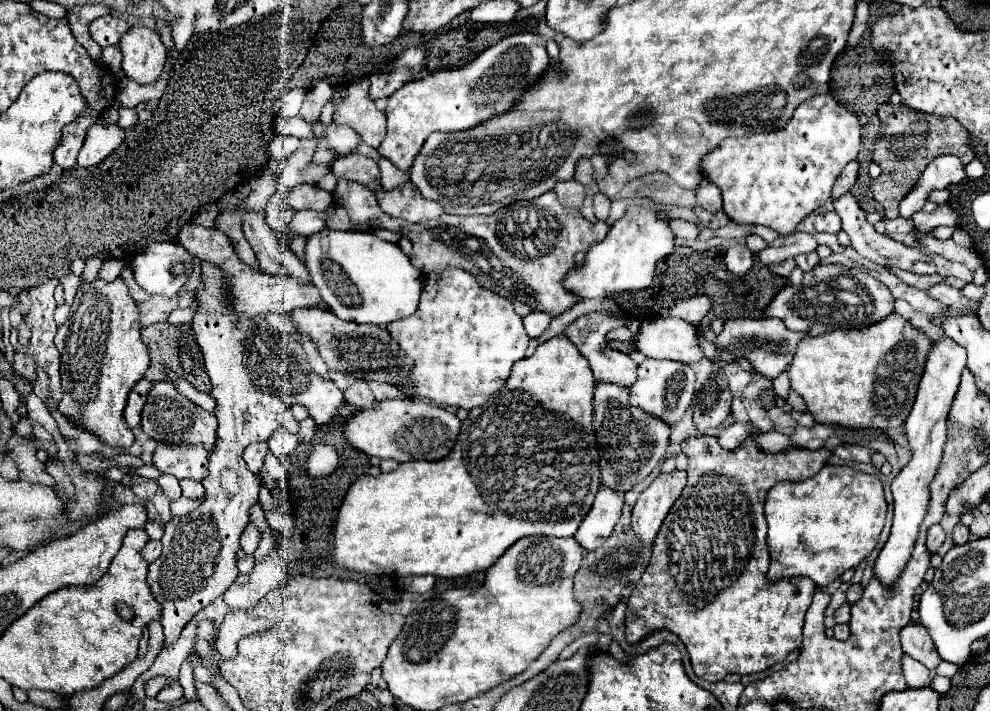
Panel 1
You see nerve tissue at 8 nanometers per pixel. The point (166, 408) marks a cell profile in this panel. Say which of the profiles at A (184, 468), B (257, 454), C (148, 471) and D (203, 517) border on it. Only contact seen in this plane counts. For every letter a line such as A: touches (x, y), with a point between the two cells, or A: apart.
A: touches (185, 444)
B: apart
C: apart
D: touches (216, 431)

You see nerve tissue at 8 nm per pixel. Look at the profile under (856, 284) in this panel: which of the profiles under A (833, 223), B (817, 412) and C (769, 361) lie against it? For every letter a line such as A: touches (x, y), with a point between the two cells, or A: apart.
A: apart
B: touches (854, 327)
C: touches (786, 325)

